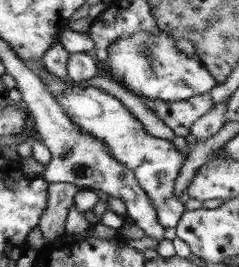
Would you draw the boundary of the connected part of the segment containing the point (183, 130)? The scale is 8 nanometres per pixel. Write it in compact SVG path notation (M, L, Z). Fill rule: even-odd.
M205 94L172 104L137 96L165 125L171 127L175 135L184 138L188 135L191 125L214 107L209 95Z

